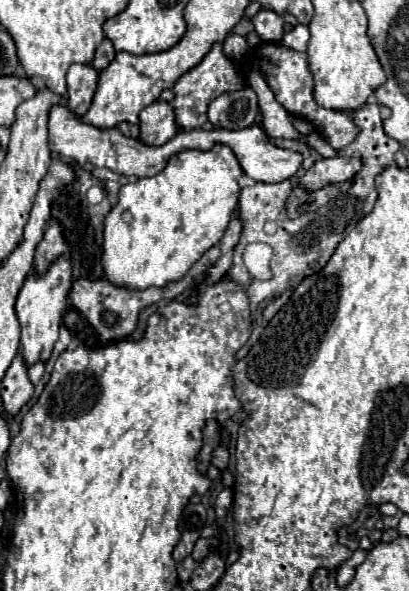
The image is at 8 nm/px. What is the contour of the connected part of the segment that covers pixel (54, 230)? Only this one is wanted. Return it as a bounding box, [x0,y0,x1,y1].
[31,221,69,277]

